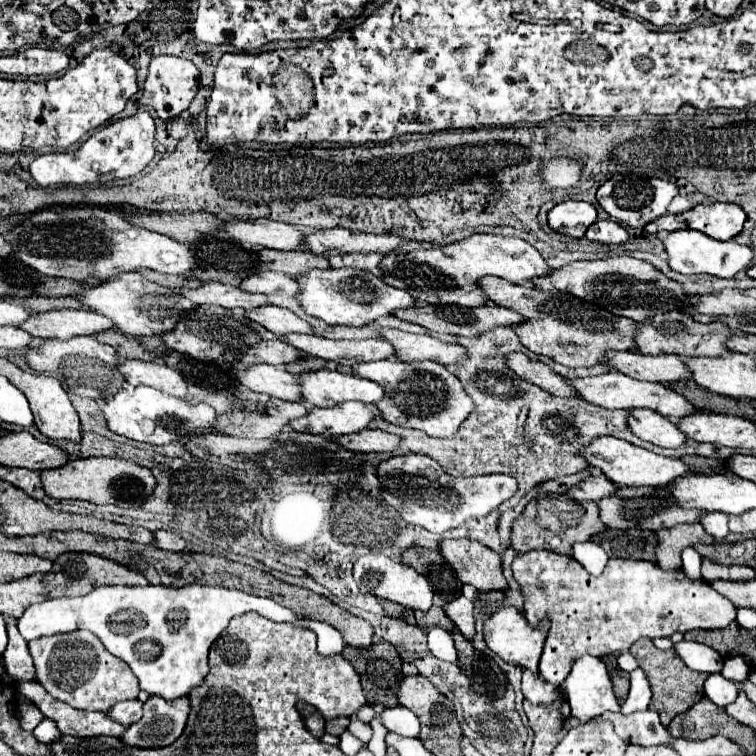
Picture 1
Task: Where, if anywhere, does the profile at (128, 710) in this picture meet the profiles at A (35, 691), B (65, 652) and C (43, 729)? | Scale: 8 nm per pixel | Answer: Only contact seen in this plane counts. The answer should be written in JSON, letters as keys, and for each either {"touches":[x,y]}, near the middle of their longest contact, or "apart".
{"A":{"touches":[115,720]},"B":{"touches":[120,701]},"C":"apart"}

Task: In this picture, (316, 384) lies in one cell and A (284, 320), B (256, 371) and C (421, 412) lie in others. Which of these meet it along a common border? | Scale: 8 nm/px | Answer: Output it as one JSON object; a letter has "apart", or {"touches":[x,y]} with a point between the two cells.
{"A":"apart","B":{"touches":[299,387]},"C":{"touches":[375,383]}}

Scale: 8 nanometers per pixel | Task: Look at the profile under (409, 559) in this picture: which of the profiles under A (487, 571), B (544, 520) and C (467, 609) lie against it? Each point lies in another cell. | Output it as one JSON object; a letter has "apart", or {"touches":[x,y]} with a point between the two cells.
{"A":{"touches":[450,566]},"B":"apart","C":{"touches":[454,597]}}

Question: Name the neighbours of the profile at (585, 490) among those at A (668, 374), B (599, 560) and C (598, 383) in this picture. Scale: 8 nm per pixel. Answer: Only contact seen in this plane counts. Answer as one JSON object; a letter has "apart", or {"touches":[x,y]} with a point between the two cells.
{"A":"apart","B":"apart","C":"apart"}

